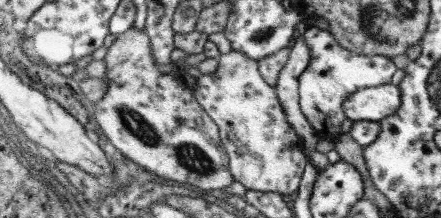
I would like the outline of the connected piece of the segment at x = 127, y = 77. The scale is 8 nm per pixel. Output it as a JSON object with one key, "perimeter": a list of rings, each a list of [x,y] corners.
{"perimeter":[[[133,26],[130,30],[117,35],[116,41],[108,48],[108,53],[106,53],[103,61],[106,63],[107,73],[101,80],[106,85],[106,91],[101,99],[95,103],[94,116],[96,117],[98,126],[100,126],[103,134],[108,137],[109,142],[111,142],[114,148],[119,150],[124,157],[134,160],[134,162],[140,164],[141,167],[144,166],[144,170],[148,170],[153,176],[156,174],[159,181],[169,184],[172,184],[172,181],[178,183],[188,182],[188,184],[194,184],[194,186],[204,188],[204,190],[227,190],[235,180],[232,178],[232,174],[230,174],[229,158],[227,152],[224,151],[222,147],[218,126],[212,121],[210,115],[202,109],[197,99],[194,98],[193,91],[187,86],[180,84],[180,75],[175,72],[177,70],[170,70],[170,68],[173,68],[171,64],[157,64],[157,62],[155,62],[153,59],[153,51],[150,48],[150,39],[145,31],[138,30]]]}

